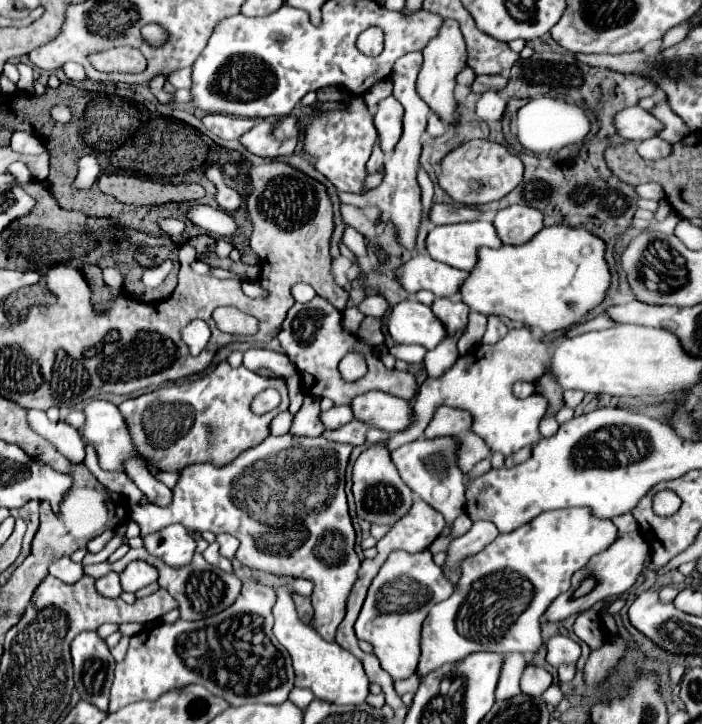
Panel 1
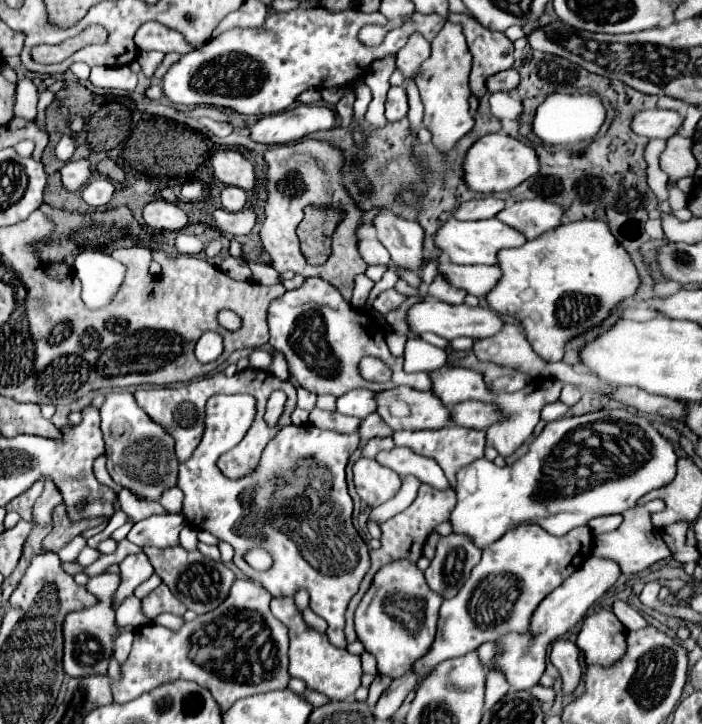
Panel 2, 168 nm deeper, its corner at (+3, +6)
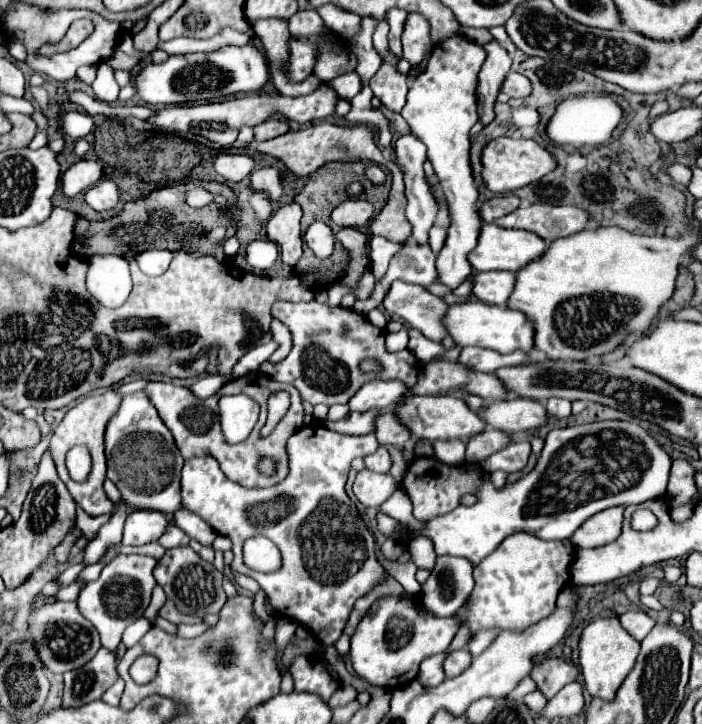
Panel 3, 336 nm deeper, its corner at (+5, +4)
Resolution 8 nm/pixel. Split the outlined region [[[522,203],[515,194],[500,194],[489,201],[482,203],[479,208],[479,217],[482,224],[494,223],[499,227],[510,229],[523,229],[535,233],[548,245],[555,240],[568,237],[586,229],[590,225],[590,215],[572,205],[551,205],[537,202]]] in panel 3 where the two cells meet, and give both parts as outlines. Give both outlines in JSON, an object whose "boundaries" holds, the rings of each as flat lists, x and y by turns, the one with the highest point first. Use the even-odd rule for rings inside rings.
{"boundaries":[[[500,194,489,201,482,203,479,208,479,217,482,224,494,223,496,219,515,211,522,204,521,199,515,194]],[[522,203,515,211,494,222,503,228,531,231,547,245,562,237,574,235,590,225,590,215,582,208,537,203]]]}

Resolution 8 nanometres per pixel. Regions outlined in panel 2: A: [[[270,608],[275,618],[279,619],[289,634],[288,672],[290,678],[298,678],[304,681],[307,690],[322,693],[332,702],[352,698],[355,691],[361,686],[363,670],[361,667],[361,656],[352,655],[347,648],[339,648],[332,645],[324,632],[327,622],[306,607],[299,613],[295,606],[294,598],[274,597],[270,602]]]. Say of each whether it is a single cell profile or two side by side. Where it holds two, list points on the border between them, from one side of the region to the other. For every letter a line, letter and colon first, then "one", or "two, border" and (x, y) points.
A: two, border (302, 614), (303, 620), (311, 628), (323, 633)

